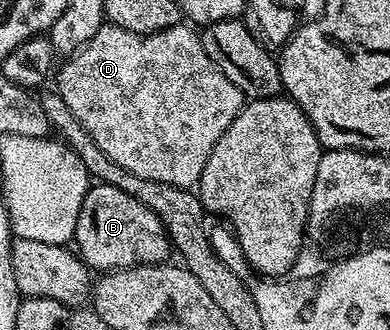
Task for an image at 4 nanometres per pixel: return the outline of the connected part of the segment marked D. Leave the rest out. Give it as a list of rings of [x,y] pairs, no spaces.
[[[105,25],[101,29],[97,29],[97,33],[93,33],[93,37],[80,51],[66,56],[62,60],[63,68],[59,71],[59,95],[63,98],[64,105],[71,110],[72,117],[87,130],[84,132],[93,141],[97,141],[97,145],[101,145],[105,157],[109,157],[129,173],[137,173],[137,177],[149,177],[153,181],[165,181],[169,185],[188,189],[194,188],[198,184],[201,173],[205,169],[205,161],[209,161],[209,153],[213,153],[213,145],[217,145],[217,141],[221,141],[225,129],[229,129],[229,125],[239,116],[245,106],[243,92],[237,89],[237,85],[233,85],[233,81],[229,81],[229,77],[225,77],[225,73],[221,73],[221,69],[217,69],[217,65],[213,65],[213,61],[209,61],[209,53],[205,53],[202,38],[196,32],[194,35],[190,29],[192,30],[190,26],[180,25],[152,35],[138,35],[129,33],[120,27]]]

